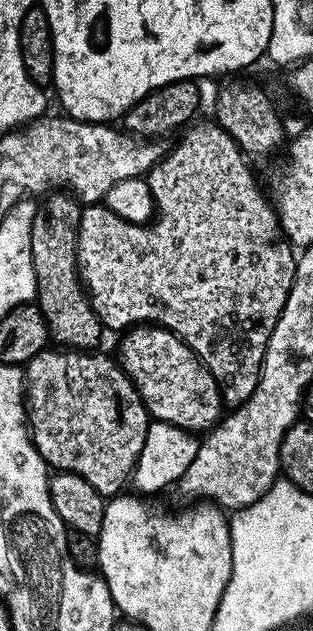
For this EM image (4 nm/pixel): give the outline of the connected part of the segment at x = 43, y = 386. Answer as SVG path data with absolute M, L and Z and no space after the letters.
M45 350L40 352L23 369L26 393L26 423L32 441L47 462L49 469L73 472L90 482L105 498L121 495L132 479L138 454L142 454L142 442L146 442L146 430L150 423L147 408L136 393L132 379L124 373L115 359L99 356L99 351Z

